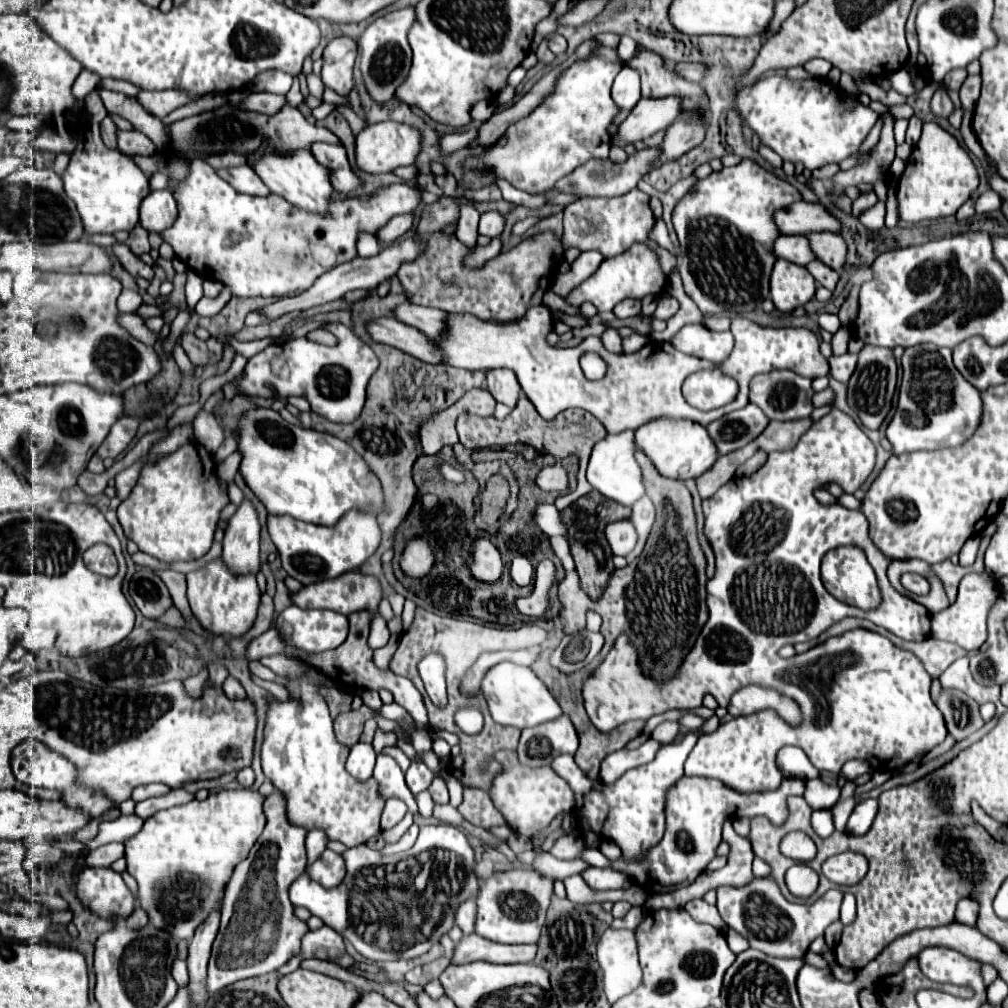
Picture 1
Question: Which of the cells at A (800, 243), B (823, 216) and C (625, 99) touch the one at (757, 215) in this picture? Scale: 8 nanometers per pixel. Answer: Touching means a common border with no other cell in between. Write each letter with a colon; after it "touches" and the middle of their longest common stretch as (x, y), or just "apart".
A: touches (773, 247)
B: touches (779, 209)
C: apart

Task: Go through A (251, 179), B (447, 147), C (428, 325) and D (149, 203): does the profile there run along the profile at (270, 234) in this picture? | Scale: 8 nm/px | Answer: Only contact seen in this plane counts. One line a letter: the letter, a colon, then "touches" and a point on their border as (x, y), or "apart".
A: touches (236, 189)
B: apart
C: apart
D: touches (177, 212)

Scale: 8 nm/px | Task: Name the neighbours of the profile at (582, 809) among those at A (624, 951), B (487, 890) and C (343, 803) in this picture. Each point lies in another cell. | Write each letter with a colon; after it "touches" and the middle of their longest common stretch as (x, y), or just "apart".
A: apart
B: apart
C: apart

